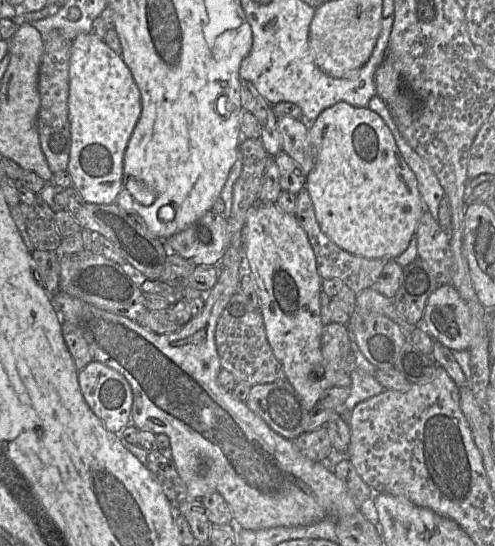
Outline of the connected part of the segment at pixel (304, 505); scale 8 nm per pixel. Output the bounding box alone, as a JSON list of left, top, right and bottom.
[51,245,360,530]

